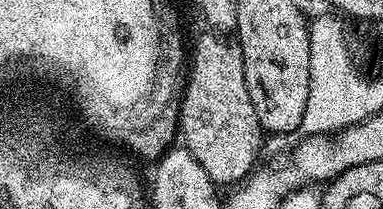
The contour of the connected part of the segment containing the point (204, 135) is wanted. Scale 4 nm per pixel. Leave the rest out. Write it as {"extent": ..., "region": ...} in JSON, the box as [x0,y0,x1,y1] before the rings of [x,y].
{"extent":[180,30,264,186],"region":[[[211,30],[204,32],[194,48],[192,44],[186,88],[180,96],[180,140],[192,158],[204,166],[204,174],[208,174],[215,185],[234,186],[255,171],[262,152],[264,129],[256,118],[256,109],[244,82],[242,47],[229,35]]]}

